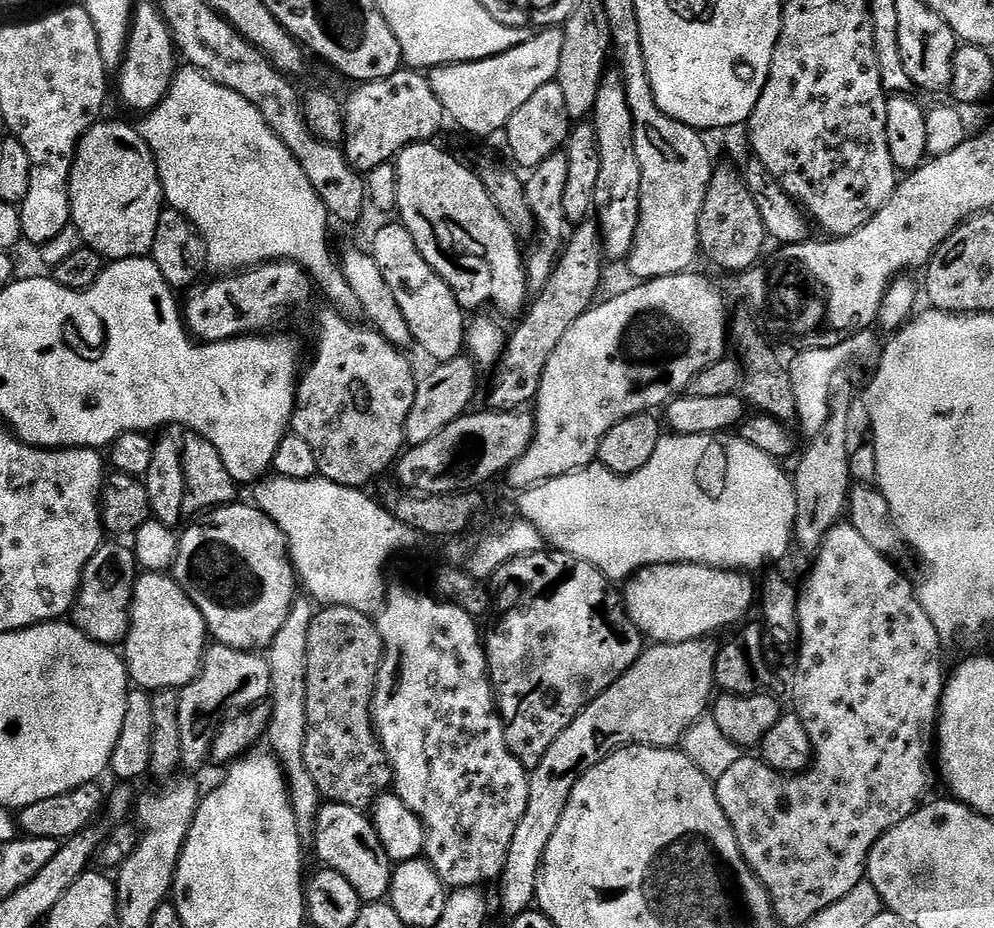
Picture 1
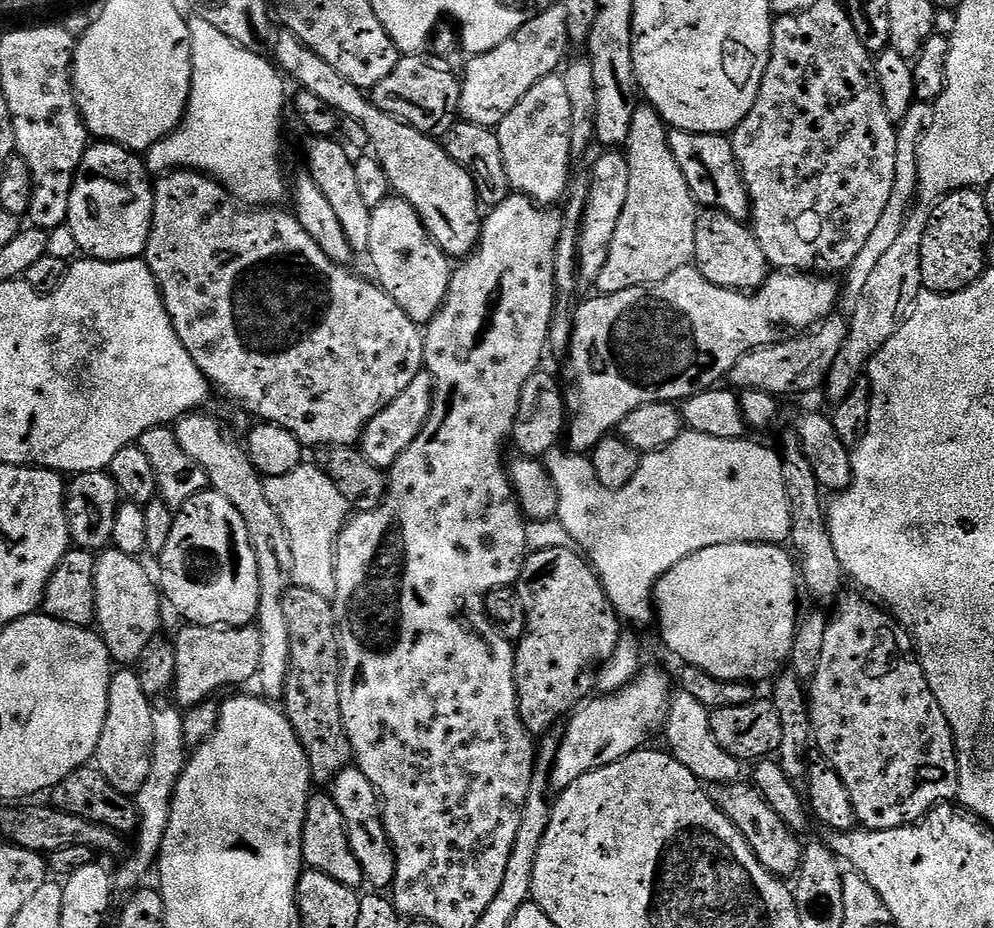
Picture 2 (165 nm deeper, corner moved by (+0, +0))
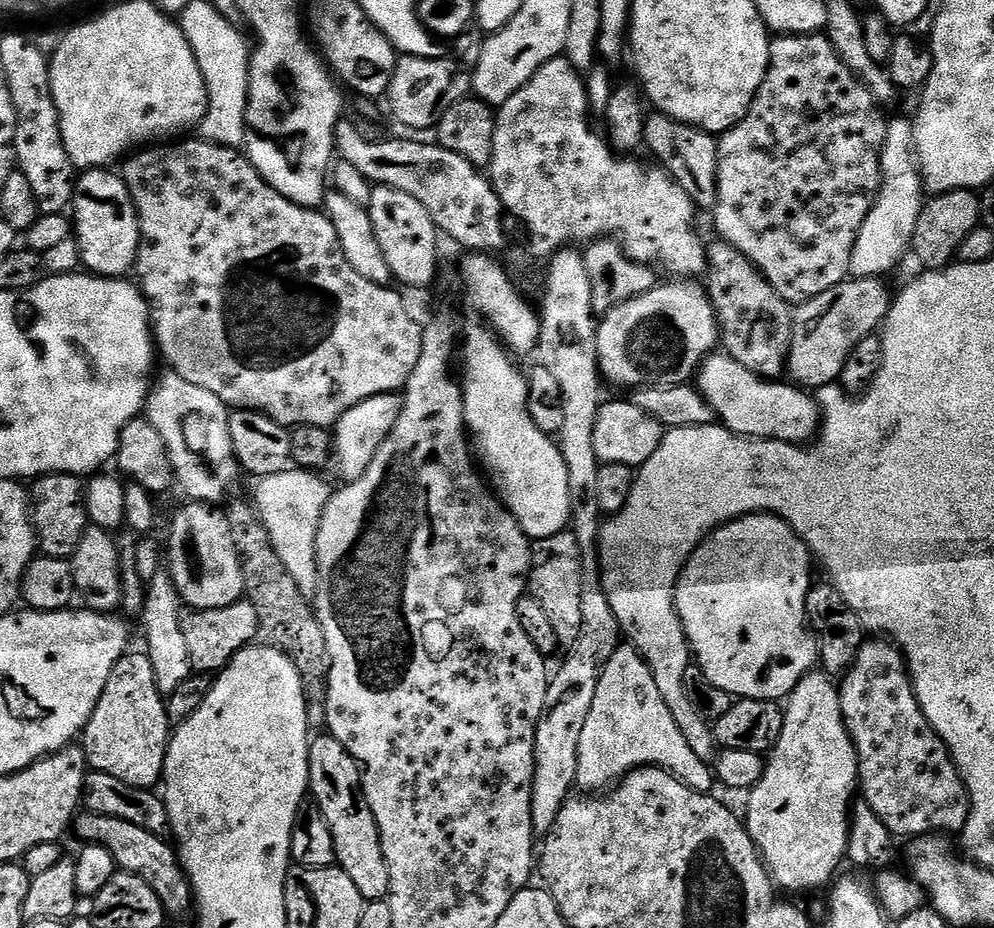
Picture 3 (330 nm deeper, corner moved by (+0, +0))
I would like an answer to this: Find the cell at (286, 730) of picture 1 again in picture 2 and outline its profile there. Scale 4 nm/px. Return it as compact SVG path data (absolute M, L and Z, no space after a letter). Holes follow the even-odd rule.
M197 410L181 416L174 425L176 440L202 470L206 470L209 485L221 492L242 514L246 522L246 530L250 530L250 542L258 558L258 578L260 579L260 615L258 631L262 642L260 670L258 673L259 691L269 701L276 702L283 697L284 684L288 680L290 670L290 626L284 613L284 595L293 587L294 550L290 550L290 534L286 526L282 526L282 518L274 506L270 506L270 498L266 498L264 480L252 460L248 457L245 445L240 444L215 420L207 416L207 411Z

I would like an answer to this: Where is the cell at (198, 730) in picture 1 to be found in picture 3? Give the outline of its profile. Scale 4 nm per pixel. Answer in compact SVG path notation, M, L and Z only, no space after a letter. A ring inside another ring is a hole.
M246 598L235 600L230 606L222 606L214 610L192 610L181 615L182 635L186 637L186 647L190 653L193 673L219 673L220 669L228 665L238 650L247 648L261 635L258 622L258 610L254 610L252 603Z

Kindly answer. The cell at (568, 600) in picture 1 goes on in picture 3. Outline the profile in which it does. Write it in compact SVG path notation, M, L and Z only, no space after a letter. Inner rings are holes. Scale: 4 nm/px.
M565 530L535 541L531 549L532 566L528 570L527 591L535 600L542 602L542 610L546 610L561 645L570 646L582 630L582 566L576 535Z

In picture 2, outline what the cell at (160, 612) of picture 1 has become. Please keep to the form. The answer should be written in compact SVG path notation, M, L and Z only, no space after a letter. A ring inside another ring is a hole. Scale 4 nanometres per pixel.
M109 547L96 556L96 618L95 627L113 661L132 666L152 647L160 632L162 593L157 581L134 556Z

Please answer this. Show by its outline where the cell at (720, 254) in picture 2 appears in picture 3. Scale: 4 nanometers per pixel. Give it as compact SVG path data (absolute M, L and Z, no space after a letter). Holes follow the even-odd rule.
M716 238L713 241L706 248L706 291L720 325L719 343L722 348L724 344L723 351L756 376L783 377L792 337L793 309L744 254L734 250L725 240Z

